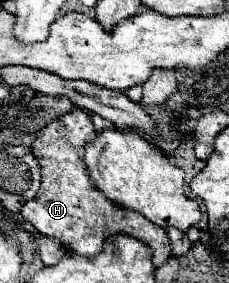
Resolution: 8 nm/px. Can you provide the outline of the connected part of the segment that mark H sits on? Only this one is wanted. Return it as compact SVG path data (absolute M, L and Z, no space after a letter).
M73 109L57 119L53 119L49 125L45 125L41 131L37 131L35 141L31 145L39 165L41 165L41 187L35 195L35 199L27 201L21 209L21 217L29 221L41 235L55 237L67 251L75 251L79 255L97 255L103 249L103 241L115 233L131 235L143 243L147 243L153 249L153 265L159 267L171 257L169 237L163 227L153 225L141 213L131 209L121 209L113 205L97 187L93 185L87 165L83 161L85 155L85 143L95 137L95 127L91 123L91 117L83 109Z

